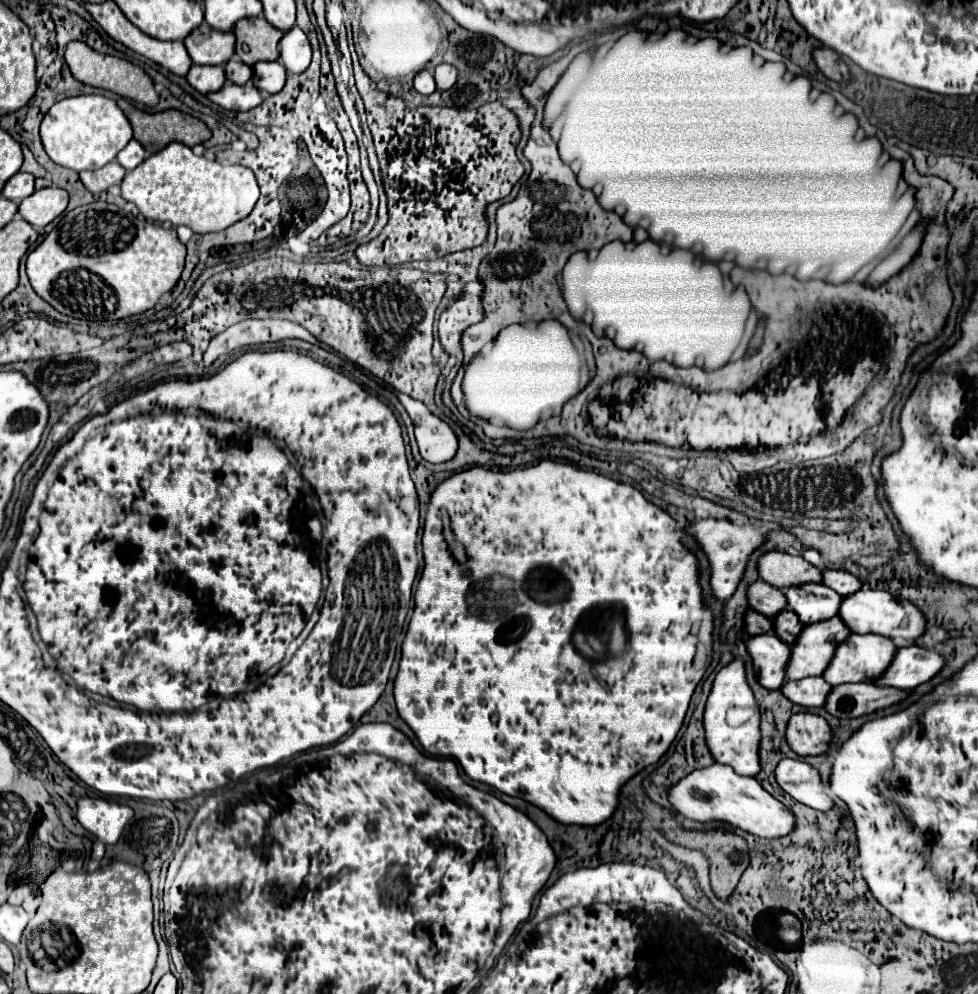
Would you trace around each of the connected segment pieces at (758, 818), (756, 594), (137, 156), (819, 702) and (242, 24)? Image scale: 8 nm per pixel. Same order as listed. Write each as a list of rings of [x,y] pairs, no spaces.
[[[713,764],[711,768],[701,768],[691,772],[669,790],[669,796],[675,812],[683,818],[699,822],[709,822],[709,820],[729,822],[761,838],[787,836],[795,830],[797,824],[793,812],[787,806],[783,806],[777,798],[773,798],[755,778],[739,776],[731,766],[725,764]]]
[[[757,580],[755,584],[751,584],[747,596],[749,596],[751,608],[769,618],[775,618],[779,612],[783,612],[783,608],[787,608],[785,592],[779,588],[771,588],[771,584],[763,580]]]
[[[131,140],[131,142],[127,144],[127,148],[123,148],[123,152],[119,152],[117,160],[119,160],[119,164],[121,164],[127,172],[131,172],[133,168],[137,168],[137,166],[145,160],[145,150],[143,150],[143,146],[141,146],[137,140]]]
[[[807,678],[797,682],[787,682],[781,692],[799,706],[805,708],[823,708],[827,700],[827,692],[831,692],[831,684],[827,684],[823,678]]]
[[[263,16],[255,18],[243,18],[235,26],[237,46],[235,54],[249,66],[261,60],[277,60],[279,50],[277,44],[283,36],[281,30],[271,26]]]

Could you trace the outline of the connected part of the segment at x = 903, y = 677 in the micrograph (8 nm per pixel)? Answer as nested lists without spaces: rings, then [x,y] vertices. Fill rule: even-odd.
[[[917,644],[909,648],[899,648],[893,664],[877,680],[877,684],[913,690],[937,676],[943,666],[945,658],[935,650],[927,650]]]

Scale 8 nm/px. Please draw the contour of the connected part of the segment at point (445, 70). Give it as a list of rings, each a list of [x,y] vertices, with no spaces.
[[[439,64],[433,70],[433,76],[435,76],[435,82],[437,82],[439,90],[449,90],[457,80],[457,70],[451,64]]]

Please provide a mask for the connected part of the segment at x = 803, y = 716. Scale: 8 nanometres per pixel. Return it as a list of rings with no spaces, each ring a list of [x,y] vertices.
[[[799,712],[791,716],[787,726],[787,740],[793,752],[799,756],[819,756],[825,754],[829,748],[833,734],[825,718],[811,714],[811,712]]]

